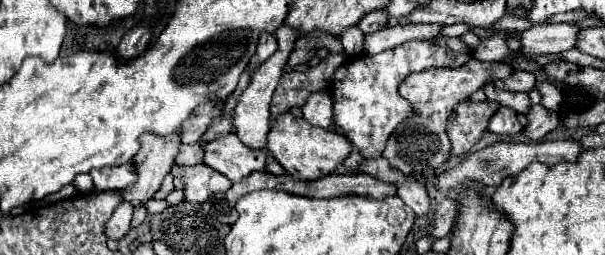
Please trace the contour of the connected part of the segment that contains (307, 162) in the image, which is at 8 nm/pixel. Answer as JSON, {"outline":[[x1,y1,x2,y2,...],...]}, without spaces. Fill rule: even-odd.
{"outline":[[290,112,280,114,268,132,268,150,274,160,298,180,318,180,330,172,350,154,350,142,338,134,308,124,304,118,294,118]]}

